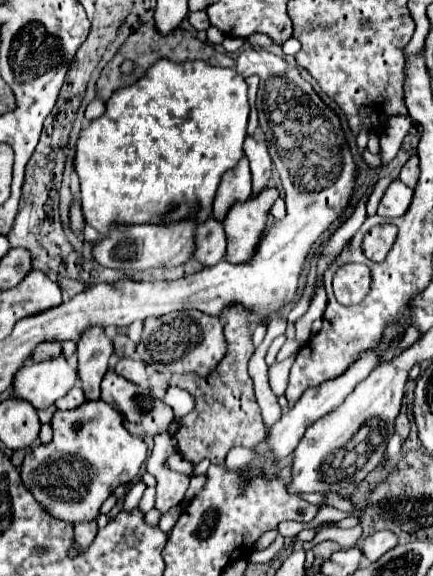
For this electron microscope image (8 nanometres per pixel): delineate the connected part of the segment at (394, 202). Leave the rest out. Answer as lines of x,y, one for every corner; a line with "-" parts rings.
395,179
387,187
387,191
383,193
383,197
381,197
381,207
383,209
377,209
377,215
389,217
389,219
401,217
409,209
411,197
413,197
413,189
409,189
405,183

